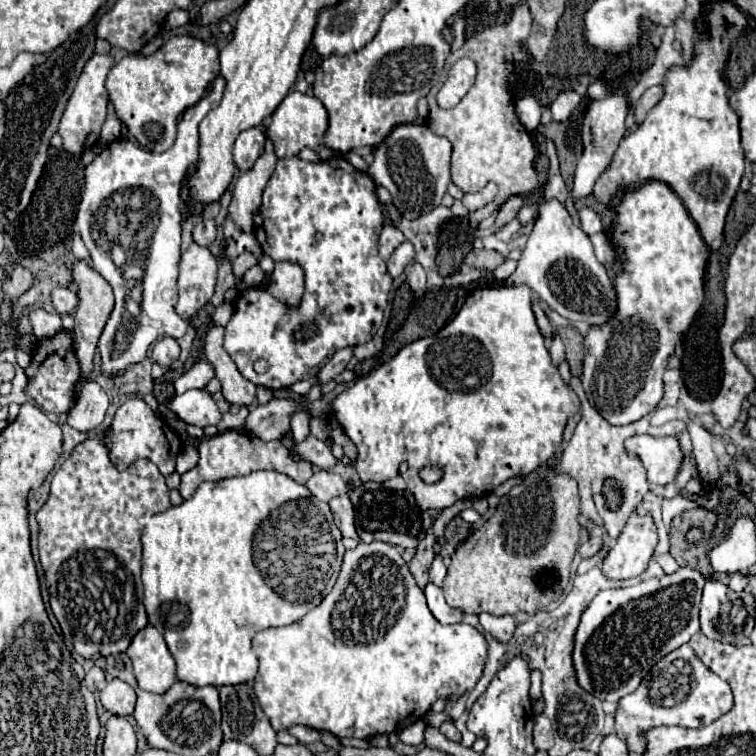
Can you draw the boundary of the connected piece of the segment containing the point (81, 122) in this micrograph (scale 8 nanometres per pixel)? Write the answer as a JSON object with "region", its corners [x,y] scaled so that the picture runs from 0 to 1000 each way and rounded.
{"region":[[[104,103],[91,138],[83,148],[81,164],[78,164],[78,177],[83,183],[83,196],[97,204],[107,204],[115,190],[123,190],[131,183],[134,167],[139,161],[139,146],[142,146],[142,132],[144,124],[139,119],[139,106],[126,106],[126,103]]]}

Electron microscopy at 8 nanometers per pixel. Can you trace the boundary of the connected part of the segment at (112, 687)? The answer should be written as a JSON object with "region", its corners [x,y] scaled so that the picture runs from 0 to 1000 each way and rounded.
{"region":[[[149,897],[134,913],[134,931],[147,944],[171,947],[176,944],[176,934],[179,934],[179,913],[168,902]]]}

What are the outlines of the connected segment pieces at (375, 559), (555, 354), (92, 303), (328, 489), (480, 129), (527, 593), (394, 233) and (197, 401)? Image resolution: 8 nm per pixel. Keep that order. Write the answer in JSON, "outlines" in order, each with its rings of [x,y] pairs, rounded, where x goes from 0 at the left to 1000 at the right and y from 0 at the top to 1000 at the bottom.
{"outlines":[[[[478,717],[470,728],[459,728],[456,730],[456,738],[454,738],[454,749],[451,749],[451,759],[446,765],[446,772],[443,778],[427,791],[427,796],[409,807],[409,812],[403,812],[398,820],[382,825],[382,828],[374,828],[374,831],[353,831],[348,836],[340,836],[337,844],[335,844],[335,862],[340,865],[343,870],[343,889],[337,894],[337,905],[335,905],[335,913],[340,918],[340,929],[345,931],[351,947],[356,950],[358,960],[364,966],[380,966],[390,958],[401,958],[401,960],[409,960],[409,963],[417,963],[417,966],[430,966],[430,968],[438,968],[443,971],[446,976],[493,976],[493,974],[501,974],[501,971],[517,971],[517,968],[530,968],[533,963],[544,960],[546,955],[562,950],[562,944],[567,942],[567,937],[573,934],[575,926],[581,923],[597,923],[597,926],[604,926],[610,923],[615,915],[623,915],[631,905],[631,899],[636,897],[639,892],[639,884],[642,884],[642,873],[644,873],[644,847],[642,841],[628,831],[628,828],[620,828],[620,825],[581,825],[570,807],[565,804],[565,796],[562,796],[562,786],[560,780],[549,772],[549,765],[544,762],[536,741],[530,738],[528,728],[512,717],[491,717],[491,720],[483,720]]],[[[734,437],[734,444],[731,444],[731,452],[729,452],[726,468],[729,468],[729,474],[731,474],[731,481],[734,481],[734,484],[747,474],[747,458],[745,458],[745,450],[742,450],[742,444],[739,444],[739,439],[737,439],[737,437]]],[[[102,344],[97,349],[97,370],[102,376],[102,389],[104,389],[104,405],[99,413],[99,466],[107,481],[110,500],[118,500],[123,492],[123,471],[131,444],[149,410],[149,384],[144,373],[139,373],[139,368],[134,368],[134,362],[128,362],[112,344]]],[[[419,622],[409,635],[406,635],[406,646],[414,651],[414,656],[419,656],[427,664],[435,664],[443,656],[451,656],[459,651],[459,640],[456,635],[443,627],[443,624],[433,624],[433,622]]],[[[689,8],[679,16],[679,21],[671,29],[655,32],[655,34],[647,34],[647,37],[631,42],[623,53],[615,56],[615,61],[610,66],[597,71],[589,90],[612,74],[626,77],[634,90],[631,108],[602,143],[597,143],[597,146],[581,143],[575,124],[583,111],[573,114],[573,119],[565,124],[567,169],[575,177],[586,177],[599,188],[599,206],[597,206],[599,241],[612,254],[631,254],[644,241],[655,241],[660,246],[660,254],[647,272],[620,280],[623,296],[634,296],[636,291],[642,291],[644,286],[657,280],[673,259],[697,257],[710,246],[710,228],[705,222],[708,196],[705,196],[700,177],[684,159],[681,140],[673,127],[676,108],[684,103],[687,90],[700,79],[700,69],[692,66],[692,53],[700,48],[700,40],[702,40],[702,19],[700,19],[697,8]]],[[[721,614],[710,616],[710,622],[697,627],[689,640],[663,656],[652,683],[604,722],[586,770],[591,799],[610,804],[612,810],[649,810],[655,815],[665,815],[689,810],[708,812],[710,807],[718,807],[729,796],[739,794],[753,772],[753,751],[766,717],[766,669],[769,661],[761,632],[753,632],[753,627],[742,627]]],[[[509,296],[500,315],[501,339],[504,339],[507,344],[515,344],[517,333],[520,333],[530,320],[536,320],[536,310],[533,310],[530,304],[525,304],[520,298]]],[[[247,516],[239,524],[231,524],[226,532],[226,542],[255,563],[276,563],[292,556],[292,545],[274,516]]]]}

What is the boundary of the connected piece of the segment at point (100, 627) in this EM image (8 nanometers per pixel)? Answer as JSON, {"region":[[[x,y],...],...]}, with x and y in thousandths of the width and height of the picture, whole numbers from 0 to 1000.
{"region":[[[128,571],[128,574],[118,577],[115,582],[110,582],[107,587],[102,587],[97,593],[97,598],[91,601],[91,606],[73,624],[73,630],[67,635],[65,661],[49,677],[49,690],[52,690],[52,698],[54,698],[54,704],[52,704],[52,735],[54,735],[54,749],[60,754],[60,767],[62,767],[65,786],[67,786],[67,807],[70,807],[73,817],[81,825],[86,847],[91,847],[97,852],[97,857],[110,870],[160,865],[160,862],[168,860],[168,854],[173,852],[176,841],[187,831],[194,828],[194,812],[192,812],[192,804],[189,804],[189,772],[187,772],[187,701],[192,696],[192,685],[194,683],[202,683],[208,677],[218,677],[224,669],[226,669],[224,667],[224,646],[221,646],[218,632],[213,630],[210,619],[200,608],[181,608],[165,624],[157,624],[149,616],[149,611],[144,608],[144,593],[136,587],[136,571]]]}

